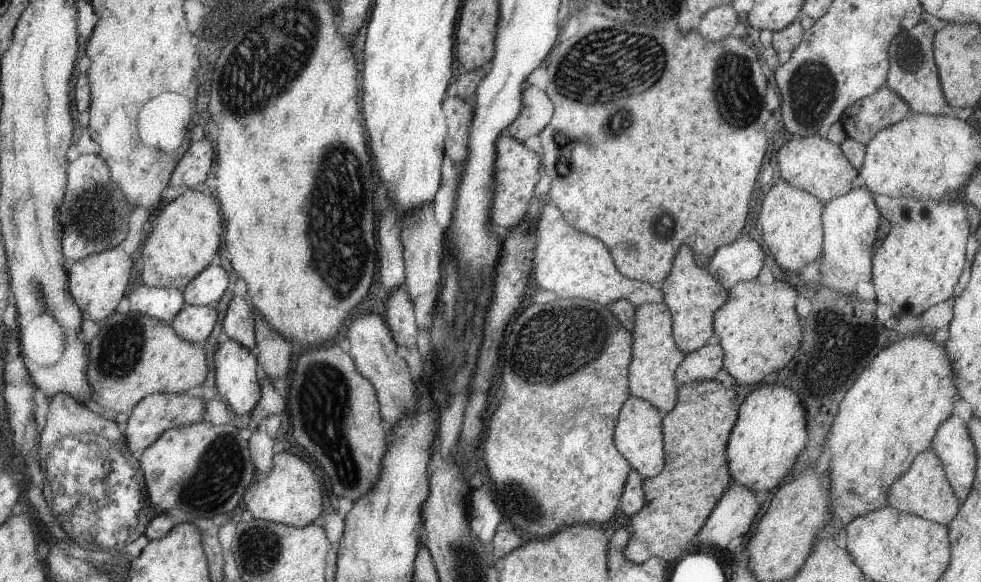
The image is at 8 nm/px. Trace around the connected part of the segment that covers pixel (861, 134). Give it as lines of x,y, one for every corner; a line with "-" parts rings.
884,86
849,106
842,125
848,137
866,147
878,131
904,120
910,113
906,101

